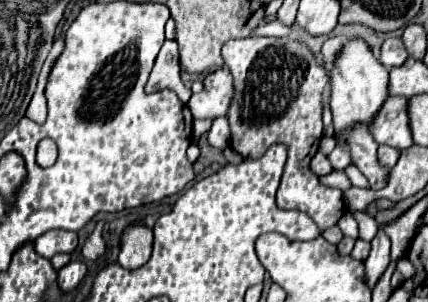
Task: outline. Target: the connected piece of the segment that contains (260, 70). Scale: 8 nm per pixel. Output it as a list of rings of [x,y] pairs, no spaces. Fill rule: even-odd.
[[[284,37],[234,39],[224,43],[222,57],[234,77],[234,99],[228,109],[230,147],[244,159],[258,159],[270,145],[286,145],[288,159],[276,195],[278,207],[304,211],[320,231],[334,227],[346,211],[342,191],[324,187],[310,171],[310,159],[316,155],[322,139],[324,91],[328,87],[326,69],[316,63],[304,43]]]

